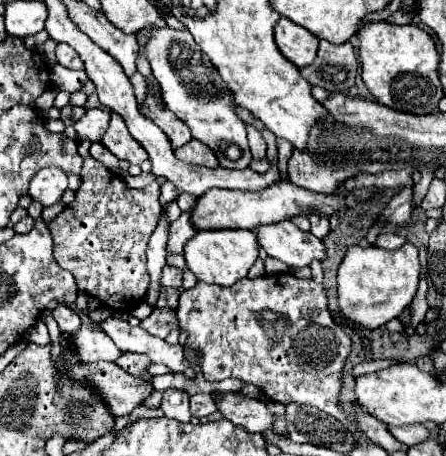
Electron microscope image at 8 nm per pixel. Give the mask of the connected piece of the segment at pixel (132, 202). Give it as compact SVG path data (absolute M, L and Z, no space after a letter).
M79 141L79 155L83 157L81 187L73 203L49 221L53 235L53 255L59 267L73 273L79 291L93 295L101 305L117 311L131 311L143 301L149 275L145 269L145 249L153 235L159 215L159 183L141 189L129 189L121 177L113 175L103 163L91 157L91 143Z

